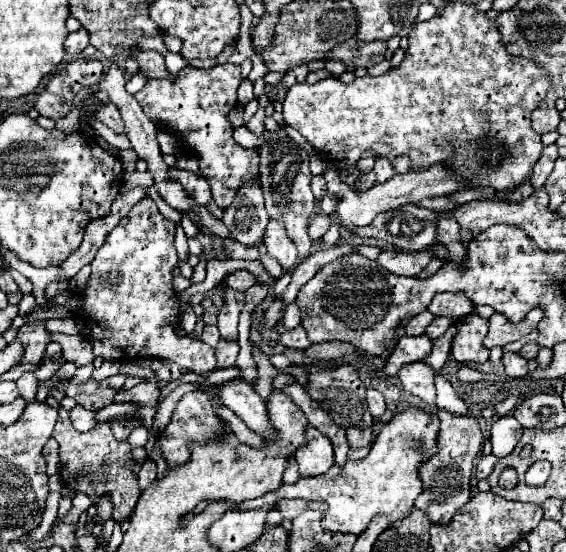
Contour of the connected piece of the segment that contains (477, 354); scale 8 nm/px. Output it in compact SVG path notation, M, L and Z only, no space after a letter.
M472 314L468 320L458 328L458 334L452 342L452 356L458 362L474 362L486 364L490 350L484 348L484 336L488 334L488 320Z

